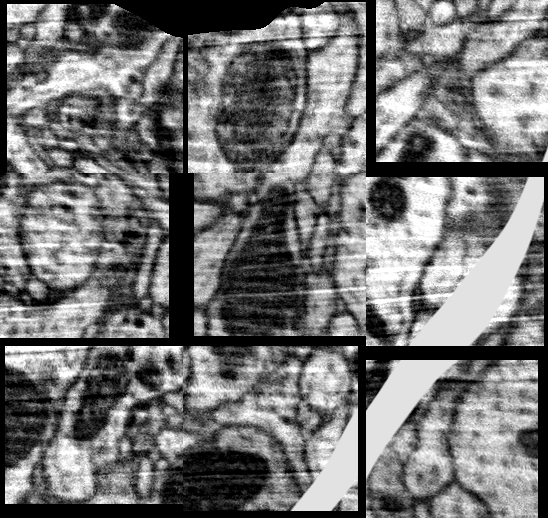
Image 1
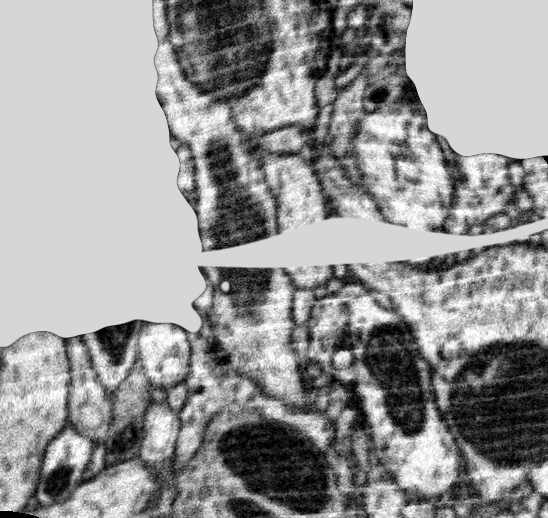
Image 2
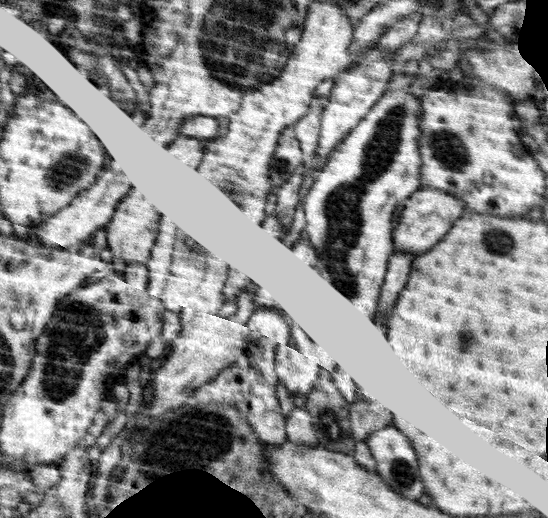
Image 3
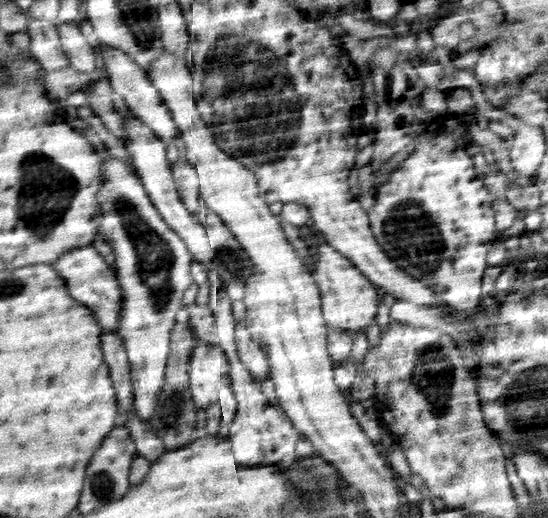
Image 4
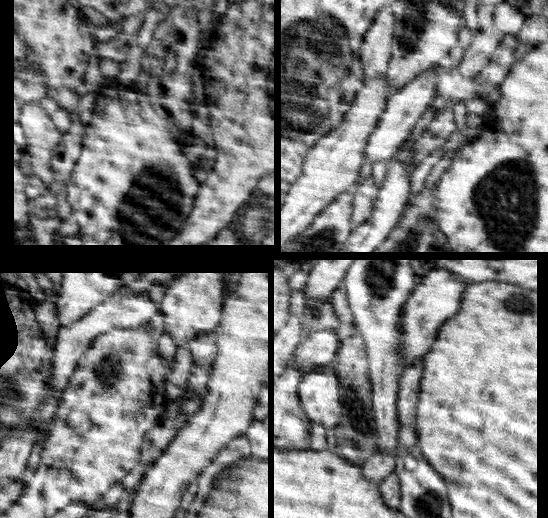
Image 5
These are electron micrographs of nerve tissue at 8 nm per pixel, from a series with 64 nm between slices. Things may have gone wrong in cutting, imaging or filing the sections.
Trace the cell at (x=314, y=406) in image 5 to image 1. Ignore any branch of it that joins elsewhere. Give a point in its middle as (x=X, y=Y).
(x=326, y=383)

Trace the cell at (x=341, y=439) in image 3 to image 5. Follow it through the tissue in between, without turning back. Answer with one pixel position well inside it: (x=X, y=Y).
(x=357, y=436)

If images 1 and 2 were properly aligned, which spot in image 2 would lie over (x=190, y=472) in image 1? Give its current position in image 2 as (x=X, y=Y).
(x=291, y=450)

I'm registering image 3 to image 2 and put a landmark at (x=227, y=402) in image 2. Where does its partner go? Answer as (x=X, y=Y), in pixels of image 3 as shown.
(x=240, y=391)

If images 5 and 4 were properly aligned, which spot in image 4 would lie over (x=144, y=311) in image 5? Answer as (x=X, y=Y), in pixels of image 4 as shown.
(x=398, y=312)

